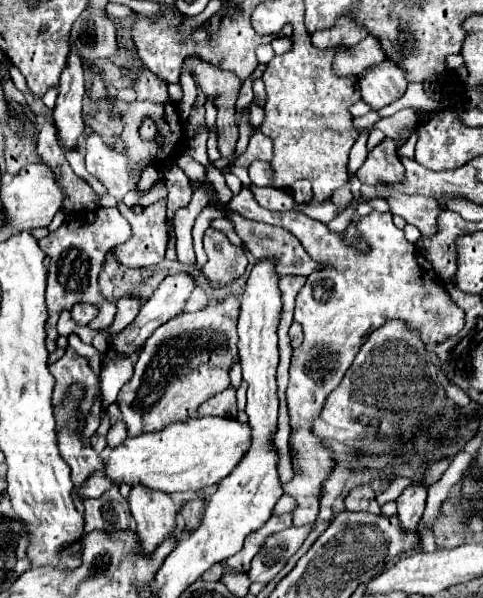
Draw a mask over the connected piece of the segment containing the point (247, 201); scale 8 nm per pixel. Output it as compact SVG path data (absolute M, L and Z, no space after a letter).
M242 187L242 191L232 197L228 211L290 231L302 243L306 253L312 255L312 259L328 263L324 271L312 273L308 277L306 285L296 297L294 321L302 325L304 341L300 347L292 349L290 383L286 389L292 425L290 443L296 447L296 475L290 483L284 485L284 493L292 495L298 501L298 507L294 511L294 525L302 527L316 521L322 485L334 469L330 449L324 449L320 445L322 439L316 439L316 435L310 433L310 423L320 413L320 407L328 393L338 387L370 333L382 327L386 321L400 319L410 329L418 331L420 339L426 345L434 345L446 341L464 327L464 311L450 299L446 287L436 279L432 265L412 243L406 241L404 231L400 231L392 223L392 213L372 211L358 221L360 235L372 247L368 255L360 255L342 241L342 233L330 233L328 227L320 221L314 221L298 211L274 213L262 209L248 187Z

